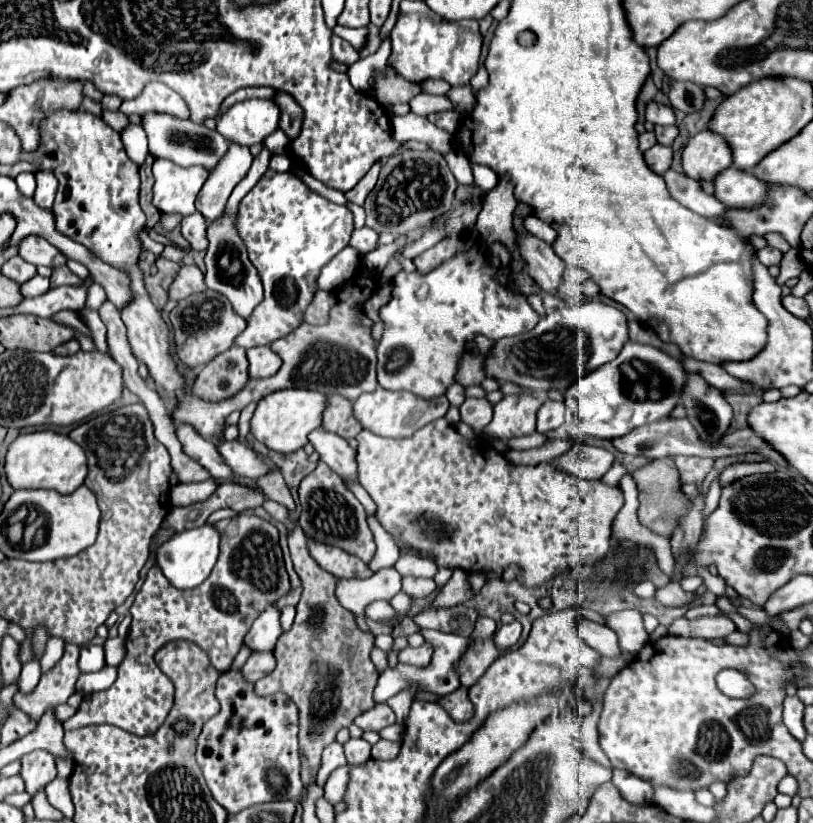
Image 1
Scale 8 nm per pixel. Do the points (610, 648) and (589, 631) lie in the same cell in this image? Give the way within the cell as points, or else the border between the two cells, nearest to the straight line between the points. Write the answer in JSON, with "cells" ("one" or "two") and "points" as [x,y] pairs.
{"cells":"one","points":[[599,639]]}

